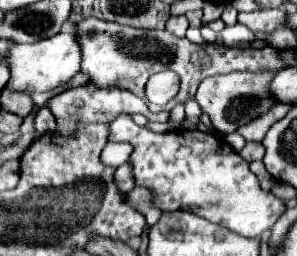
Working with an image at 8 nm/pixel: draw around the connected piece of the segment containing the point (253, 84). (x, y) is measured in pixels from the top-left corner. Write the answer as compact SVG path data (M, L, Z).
M241 72L241 74L223 74L223 76L211 76L205 78L195 94L195 100L199 102L201 110L209 114L211 124L217 132L229 134L235 132L239 126L247 124L249 120L255 120L259 114L267 112L275 102L269 98L269 82L275 72L261 72L261 74L251 74L251 72Z

